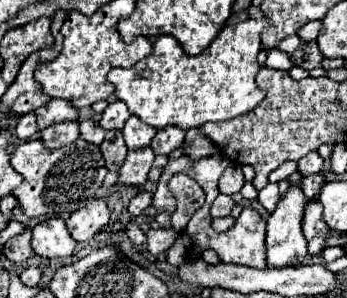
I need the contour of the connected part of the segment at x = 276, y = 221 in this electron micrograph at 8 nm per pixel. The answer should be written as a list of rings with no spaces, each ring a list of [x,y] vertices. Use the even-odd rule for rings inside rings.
[[[296,186],[278,202],[276,210],[268,218],[266,228],[266,262],[268,268],[288,268],[304,264],[306,238],[302,234],[306,198]]]

